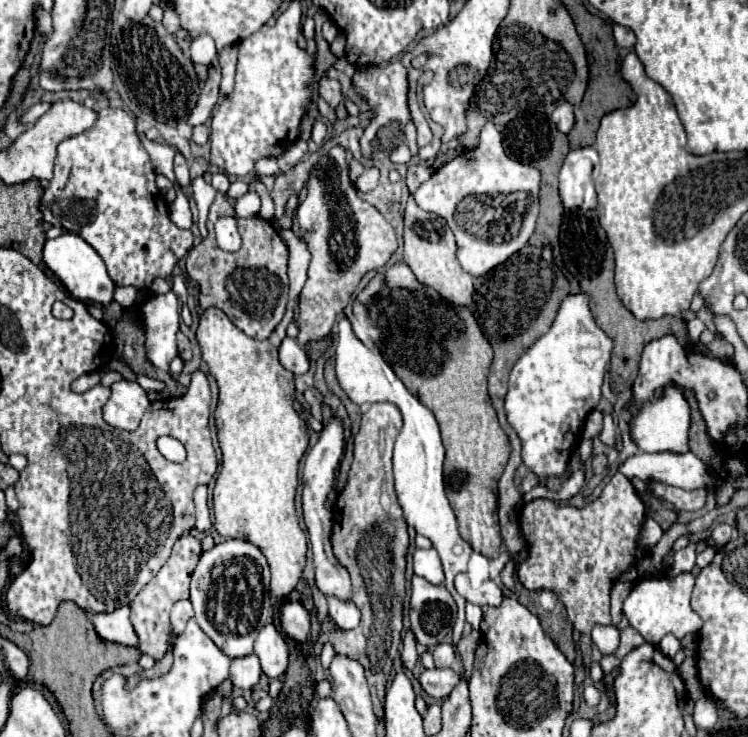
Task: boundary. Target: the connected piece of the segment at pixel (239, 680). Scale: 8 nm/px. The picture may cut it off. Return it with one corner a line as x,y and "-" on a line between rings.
256,655
234,659
230,665
230,681
238,689
244,689
244,691
252,689
258,683
260,675
262,675
262,669

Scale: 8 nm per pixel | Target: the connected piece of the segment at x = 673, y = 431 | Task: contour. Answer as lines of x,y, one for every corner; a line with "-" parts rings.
668,385
660,399
644,401
638,407
638,411
632,413
628,425
630,425
632,441
644,453
662,453
662,451
688,453
690,451
690,447
688,447
688,433
690,433
690,425
692,425
690,405
686,401
682,389
676,385

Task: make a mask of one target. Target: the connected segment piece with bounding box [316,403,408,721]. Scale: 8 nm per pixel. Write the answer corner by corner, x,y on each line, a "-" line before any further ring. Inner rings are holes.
374,403
362,415
362,425
354,437
354,461
348,483
334,505
332,547
334,555
350,573
350,599
362,613
356,629
339,629
333,619
326,619
318,631
320,645
332,643
336,655
346,655
364,667
370,687
374,713
384,721
384,691
390,681
392,661
398,655
404,603
404,571
408,551
408,525
402,517
392,479
392,447
402,429
402,413
394,403

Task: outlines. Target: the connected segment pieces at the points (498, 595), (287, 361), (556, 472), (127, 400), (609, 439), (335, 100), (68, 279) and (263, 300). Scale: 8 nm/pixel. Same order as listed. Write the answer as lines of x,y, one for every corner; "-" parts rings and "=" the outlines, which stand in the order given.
458,573
456,579
454,579
454,585
456,585
456,591
468,601
468,603
474,603
474,605
492,605
492,607
498,607
502,603
502,589
494,583
494,581
482,581
478,585
470,583
468,575
466,573
=
284,337
282,345
278,349
278,359
294,375
302,375
310,367
310,361
308,361
306,351
296,343
296,339
290,339
290,337
=
568,295
550,331
542,335
514,365
504,399
508,423
522,443
522,463
538,479
560,477
576,451
582,425
600,401
600,387
610,361
612,341
594,323
588,297
=
118,381
112,385
112,395
104,405
104,421
112,427
134,431
150,405
146,391
134,381
=
608,415
604,417
604,427
602,427
598,439
608,447
616,447
616,427
614,427
612,417
608,417
=
324,77
320,79
320,97
326,99
330,103
332,109
336,109
342,101
342,93
340,93
340,83
330,79
330,77
=
62,233
56,239
48,239
44,245
44,263
62,281
62,285
68,289
68,293
76,301
82,301
82,303
94,301
94,303
102,303
102,305
112,303
114,283
106,271
106,265
102,261
102,257
84,239
80,239
80,235
=
218,193
208,213
208,237
190,249
186,259
186,273
200,287
200,307
222,309
226,317
248,337
272,335
284,315
288,299
288,249
272,223
256,215
248,219
236,219
238,231
242,235
242,247
236,253
224,253
216,245
214,237
214,223
222,215
236,217
228,197
224,193

